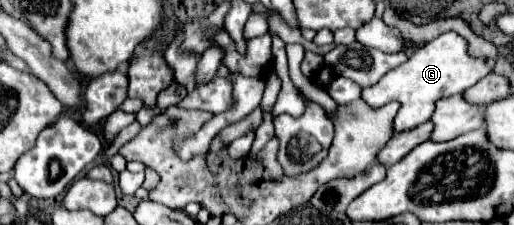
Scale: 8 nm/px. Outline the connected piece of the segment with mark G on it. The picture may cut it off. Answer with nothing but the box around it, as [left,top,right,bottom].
[362,32,494,132]

